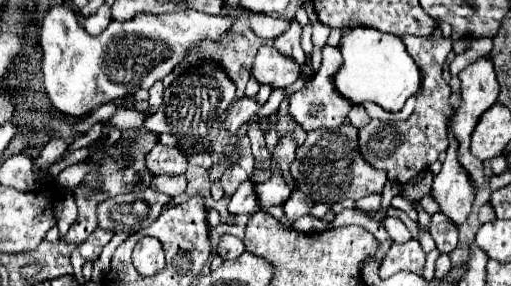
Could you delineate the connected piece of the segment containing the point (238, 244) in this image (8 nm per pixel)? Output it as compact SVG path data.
M221 235L219 239L219 245L215 249L215 253L221 257L221 259L237 259L241 253L245 251L245 245L241 239L237 239L235 235Z

